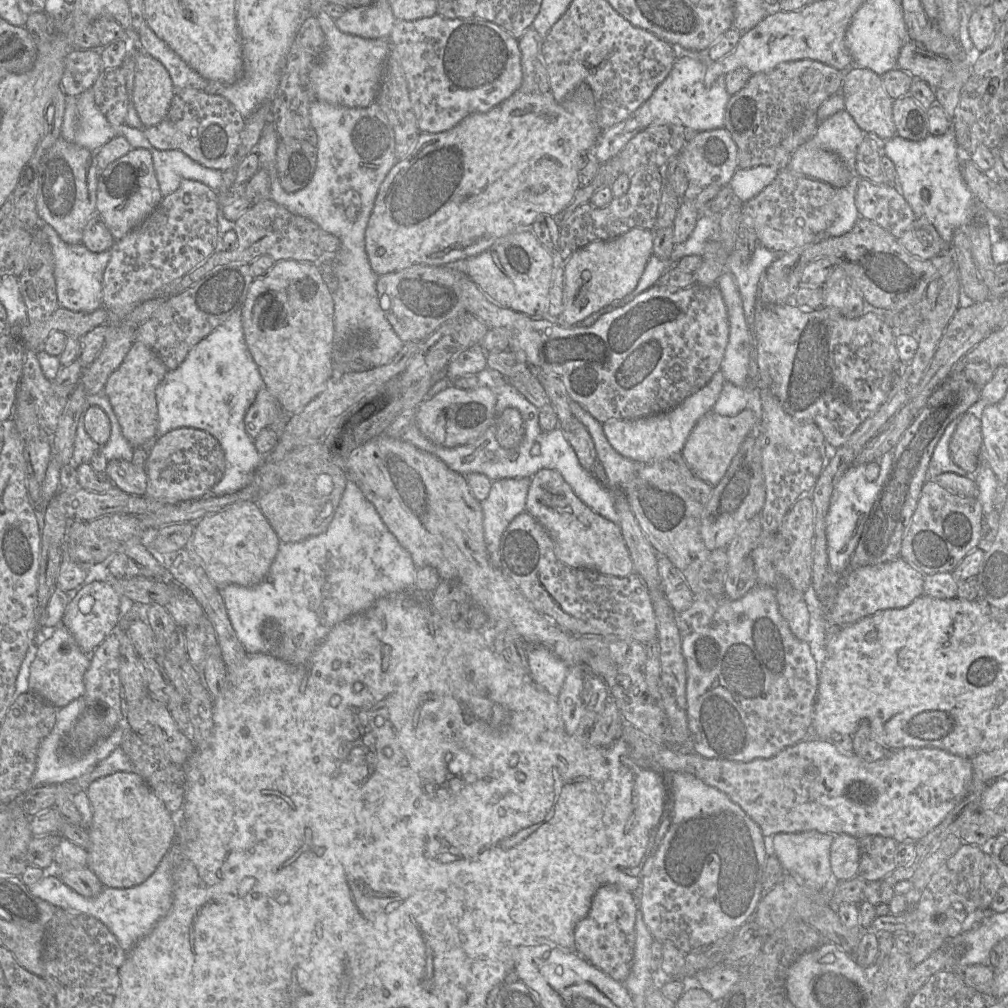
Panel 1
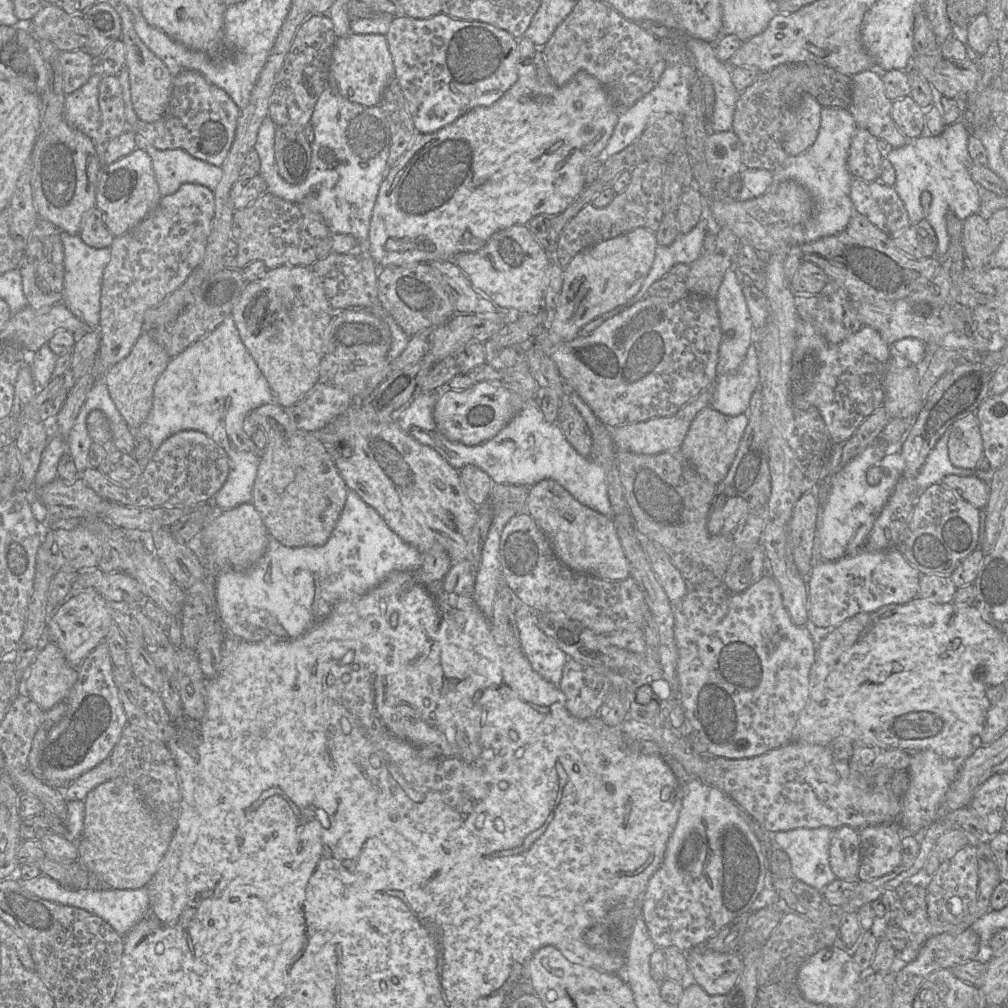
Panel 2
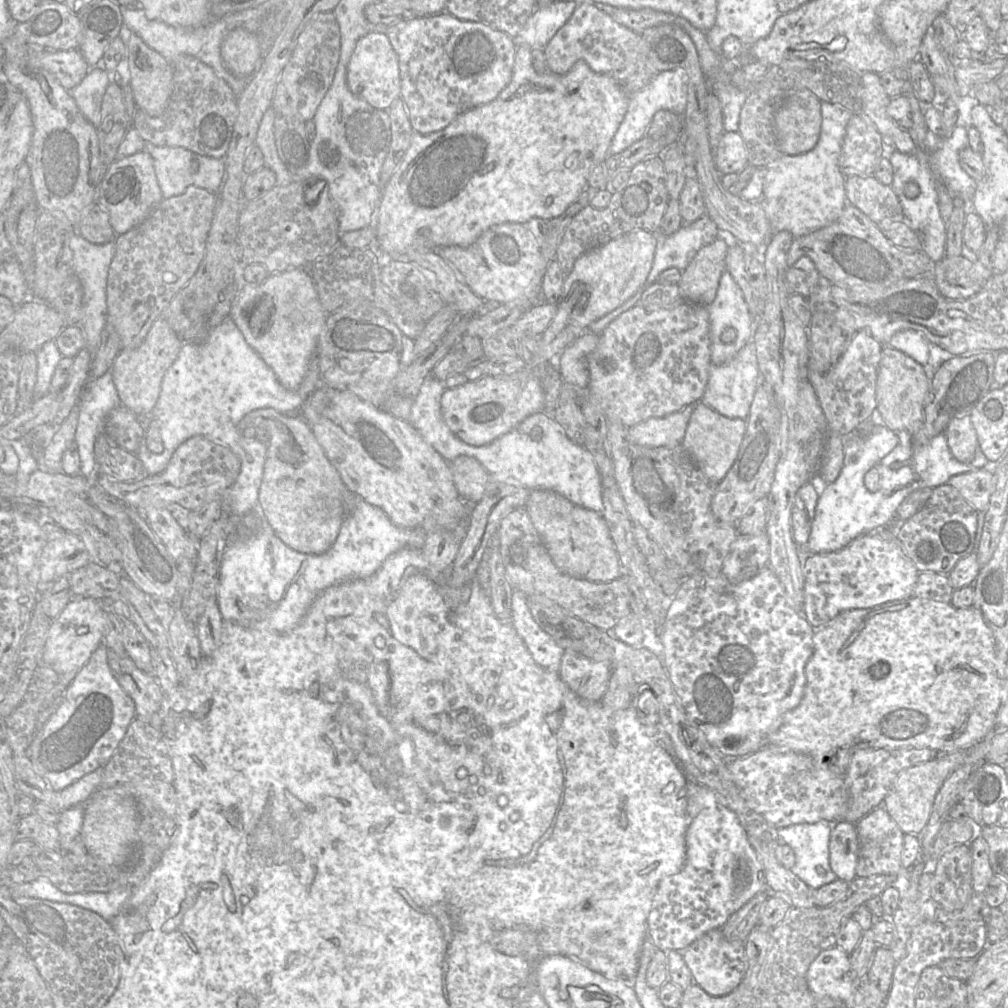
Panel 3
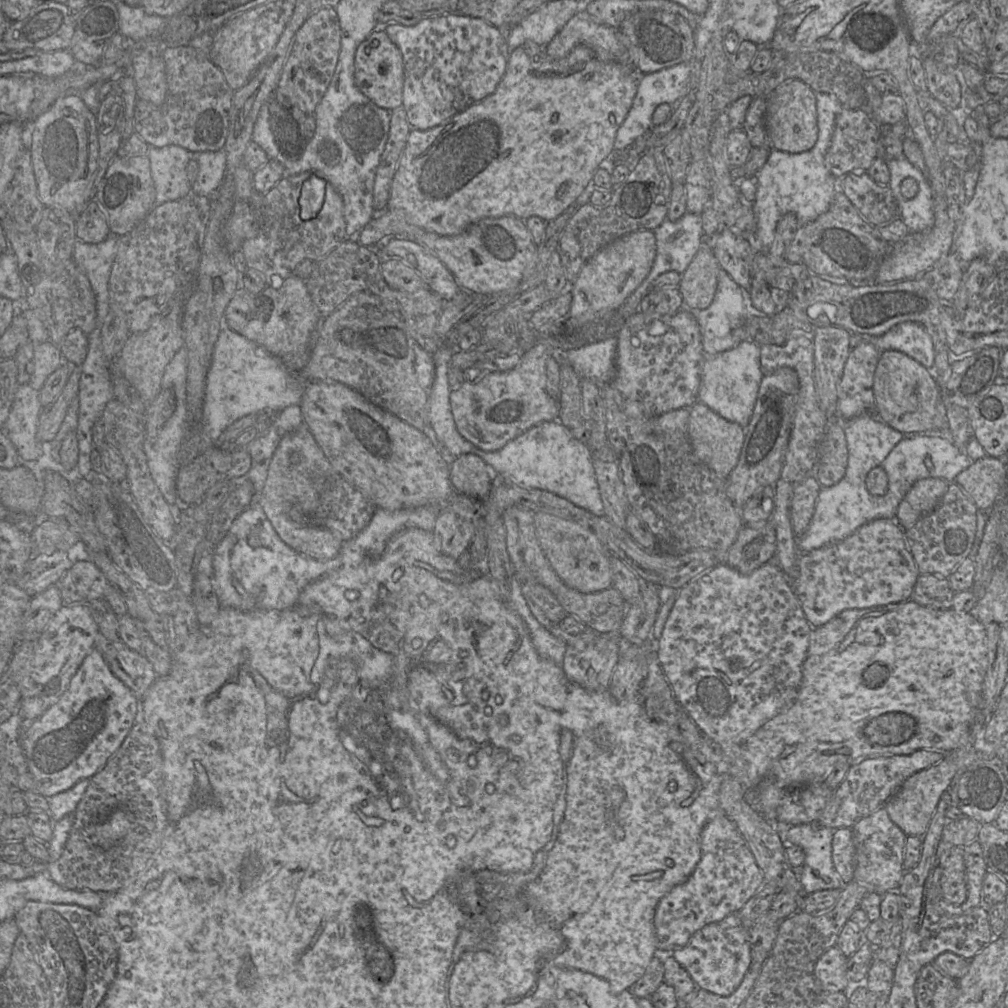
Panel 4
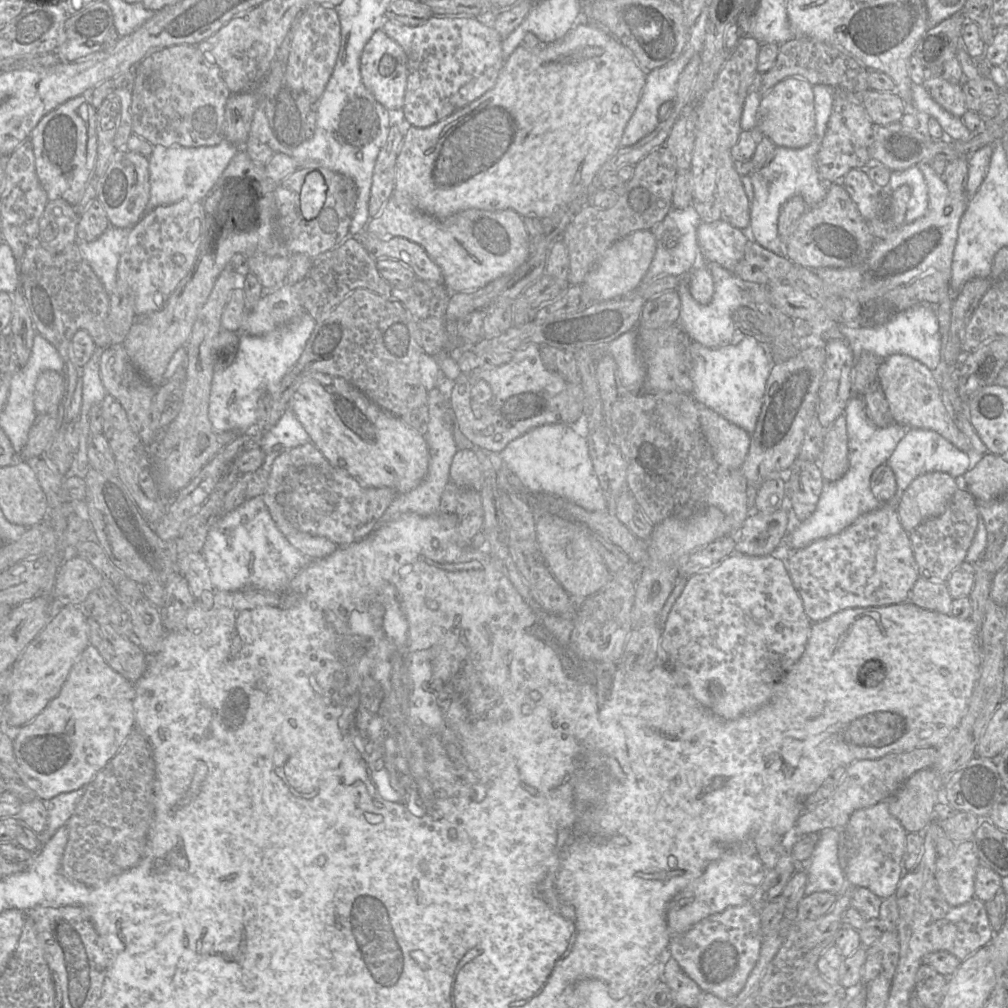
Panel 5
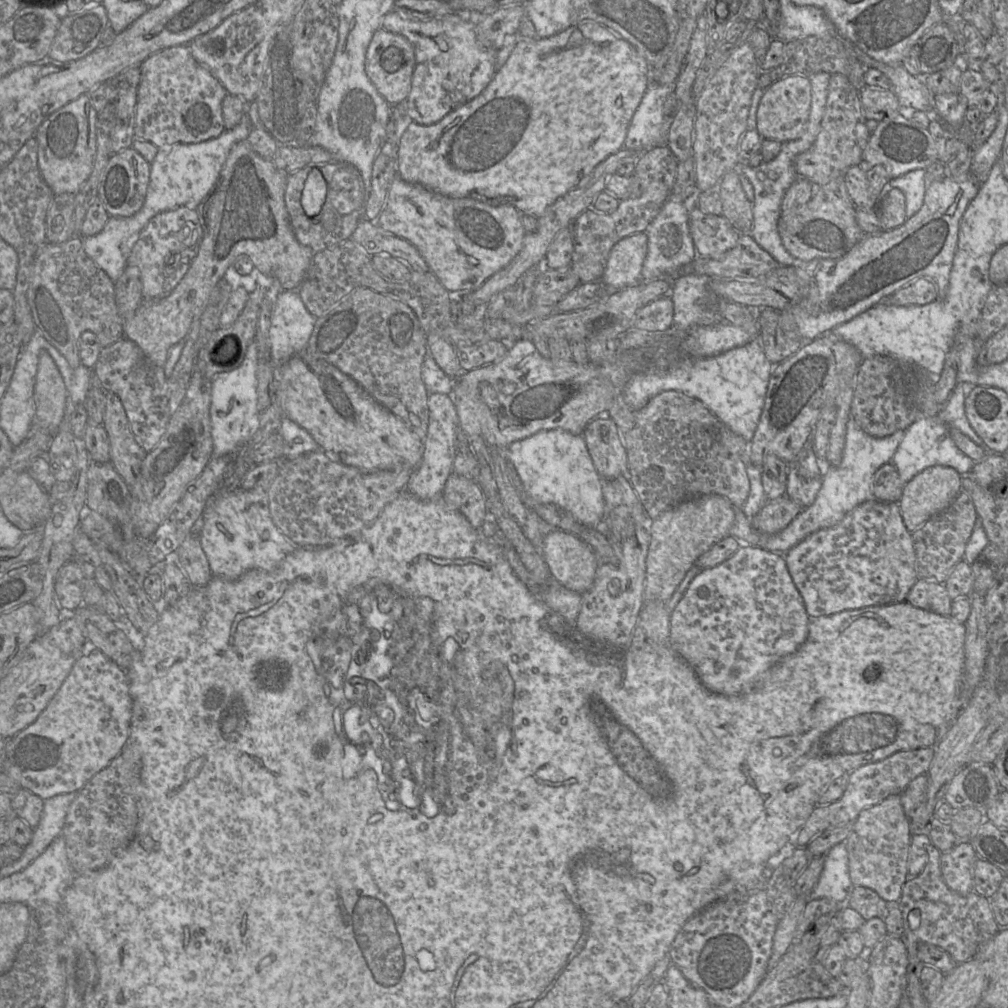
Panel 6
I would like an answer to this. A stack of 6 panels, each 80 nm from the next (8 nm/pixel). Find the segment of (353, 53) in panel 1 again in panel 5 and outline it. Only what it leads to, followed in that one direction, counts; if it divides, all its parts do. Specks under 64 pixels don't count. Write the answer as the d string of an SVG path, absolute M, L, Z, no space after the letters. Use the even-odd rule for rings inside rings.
M383 29L374 32L361 55L362 82L374 99L390 113L402 112L408 78L408 59L402 47Z

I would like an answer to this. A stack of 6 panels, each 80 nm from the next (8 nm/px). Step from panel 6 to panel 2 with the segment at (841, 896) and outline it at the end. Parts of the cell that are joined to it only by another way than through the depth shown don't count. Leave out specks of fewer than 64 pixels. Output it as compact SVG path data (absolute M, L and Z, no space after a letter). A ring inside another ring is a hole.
M796 828L772 834L775 846L788 854L794 878L818 891L836 879L829 864L833 829Z

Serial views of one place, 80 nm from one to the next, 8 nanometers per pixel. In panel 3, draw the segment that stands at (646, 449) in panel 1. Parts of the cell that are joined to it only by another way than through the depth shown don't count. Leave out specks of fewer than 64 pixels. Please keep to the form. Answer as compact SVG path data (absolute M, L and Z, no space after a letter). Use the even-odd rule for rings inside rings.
M694 405L663 417L647 419L628 428L631 442L644 447L668 447L682 443Z

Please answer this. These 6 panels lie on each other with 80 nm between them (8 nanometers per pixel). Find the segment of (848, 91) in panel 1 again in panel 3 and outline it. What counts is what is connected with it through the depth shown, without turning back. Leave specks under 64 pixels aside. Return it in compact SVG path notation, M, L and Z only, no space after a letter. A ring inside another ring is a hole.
M864 72L861 75L860 112L891 142L894 148L903 154L915 154L918 151L909 132L901 128L887 113L891 98L887 95L880 80L880 74Z

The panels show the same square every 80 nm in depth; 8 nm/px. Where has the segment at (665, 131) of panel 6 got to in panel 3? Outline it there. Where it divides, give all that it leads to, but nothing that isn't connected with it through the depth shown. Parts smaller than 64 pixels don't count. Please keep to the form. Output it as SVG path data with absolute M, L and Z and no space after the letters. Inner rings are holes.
M676 67L658 73L649 84L630 97L627 112L609 147L609 155L618 154L645 137L653 116L659 110L669 110L683 116L686 111L687 96L688 73L684 68Z

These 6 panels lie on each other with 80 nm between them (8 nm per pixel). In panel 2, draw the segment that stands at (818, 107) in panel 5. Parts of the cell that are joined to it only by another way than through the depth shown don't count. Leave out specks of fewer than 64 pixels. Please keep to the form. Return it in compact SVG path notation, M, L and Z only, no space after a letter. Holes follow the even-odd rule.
M823 107L821 125L814 144L803 154L789 156L775 172L775 183L794 180L810 193L814 208L803 224L805 243L843 232L855 210L850 198L851 182L847 161L852 138L858 126L847 108Z

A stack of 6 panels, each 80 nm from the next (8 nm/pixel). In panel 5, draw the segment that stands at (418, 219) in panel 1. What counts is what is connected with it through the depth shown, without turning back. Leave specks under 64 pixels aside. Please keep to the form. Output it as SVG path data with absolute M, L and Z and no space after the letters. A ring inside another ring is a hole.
M575 24L564 37L545 45L540 52L532 52L523 45L519 45L509 58L505 59L493 88L480 98L430 127L409 127L396 161L394 191L405 195L419 211L437 220L446 219L468 209L491 212L510 209L521 217L548 218L556 209L584 193L595 179L599 169L620 148L624 129L641 97L647 73L649 72L642 69L633 54L620 41L605 28L595 24Z

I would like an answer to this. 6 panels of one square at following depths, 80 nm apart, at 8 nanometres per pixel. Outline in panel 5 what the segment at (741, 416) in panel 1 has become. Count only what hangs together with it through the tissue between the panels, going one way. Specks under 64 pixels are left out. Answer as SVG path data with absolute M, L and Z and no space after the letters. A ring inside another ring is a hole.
M705 406L699 408L699 421L715 460L727 468L740 468L747 455L751 435Z

